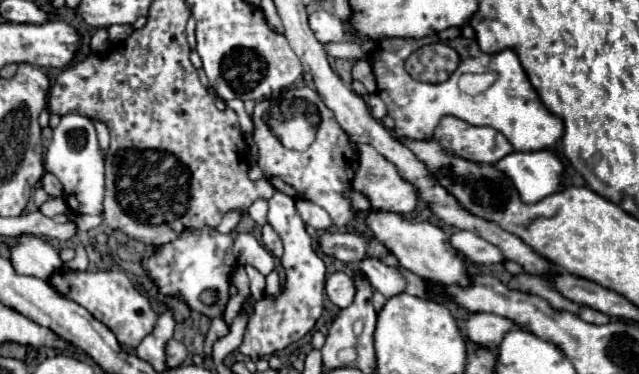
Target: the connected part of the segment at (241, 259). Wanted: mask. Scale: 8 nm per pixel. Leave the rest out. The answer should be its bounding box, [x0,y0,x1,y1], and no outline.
[234,234,276,276]

